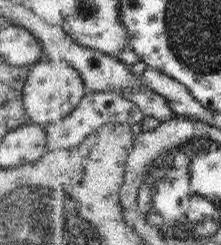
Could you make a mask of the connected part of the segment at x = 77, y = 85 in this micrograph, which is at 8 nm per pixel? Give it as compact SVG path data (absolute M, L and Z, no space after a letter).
M43 58L29 68L29 77L27 77L25 87L22 89L22 100L25 111L27 111L32 123L37 121L37 124L44 127L47 123L55 120L63 122L65 118L69 117L69 114L75 111L76 107L84 101L90 92L84 75L75 66L63 59Z

